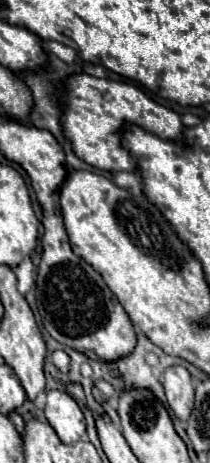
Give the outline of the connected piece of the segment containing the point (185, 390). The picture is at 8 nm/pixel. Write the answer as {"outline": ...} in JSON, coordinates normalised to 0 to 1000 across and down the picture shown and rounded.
{"outline":[[[810,790],[771,808],[771,829],[829,894],[857,907],[895,907],[924,877],[924,834],[905,803],[876,790]]]}

